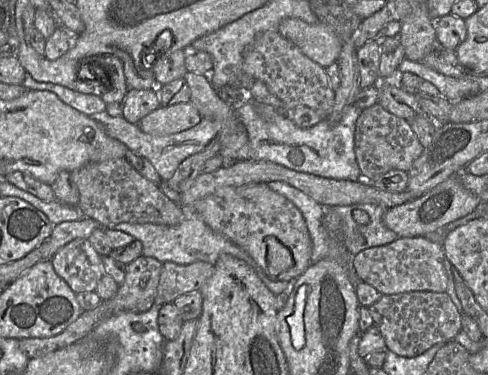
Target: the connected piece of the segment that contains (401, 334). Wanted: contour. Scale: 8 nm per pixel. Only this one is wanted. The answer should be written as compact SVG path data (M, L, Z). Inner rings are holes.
M413 291L382 297L368 307L373 326L380 331L386 349L404 357L415 357L438 343L456 338L461 330L461 314L448 294Z

